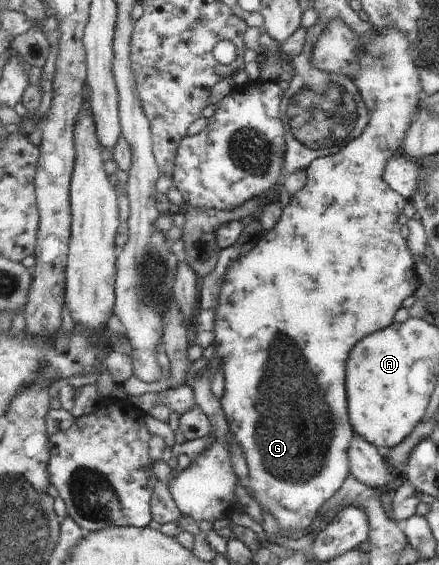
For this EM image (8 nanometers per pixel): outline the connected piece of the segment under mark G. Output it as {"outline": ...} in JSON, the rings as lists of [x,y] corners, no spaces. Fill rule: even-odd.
{"outline":[[[335,17],[329,19],[325,29],[321,29],[321,33],[319,33],[319,37],[317,37],[317,41],[315,41],[315,45],[309,53],[309,63],[311,63],[313,69],[321,73],[335,72],[337,75],[349,77],[349,81],[357,88],[367,111],[367,123],[365,123],[363,131],[359,136],[351,139],[349,143],[343,145],[337,153],[315,158],[309,163],[306,167],[304,184],[290,196],[290,201],[281,209],[280,220],[269,231],[261,233],[261,237],[249,253],[237,257],[237,261],[233,261],[229,265],[227,273],[223,275],[221,287],[217,291],[217,305],[213,309],[214,335],[211,344],[214,347],[215,356],[220,359],[217,369],[221,371],[221,377],[223,377],[223,395],[218,399],[219,405],[221,405],[223,417],[227,422],[228,432],[235,437],[247,464],[251,498],[261,507],[260,509],[267,511],[275,519],[280,533],[303,531],[303,529],[309,527],[311,519],[315,517],[321,505],[337,493],[337,489],[341,487],[343,480],[349,474],[347,445],[350,445],[353,431],[347,413],[344,361],[348,351],[358,340],[391,325],[393,313],[403,306],[402,301],[409,295],[413,295],[420,284],[414,270],[414,253],[407,249],[409,240],[401,238],[399,234],[400,225],[397,224],[397,217],[401,214],[406,200],[391,191],[381,177],[385,163],[393,155],[401,153],[401,141],[403,141],[403,137],[409,129],[409,124],[419,107],[422,92],[419,77],[417,77],[417,69],[413,65],[409,41],[401,33],[401,29],[395,29],[393,25],[389,25],[389,29],[381,29],[381,33],[375,31],[373,37],[366,38],[365,41],[357,41],[357,39],[359,39],[357,33],[353,33],[343,21],[339,21]]]}

